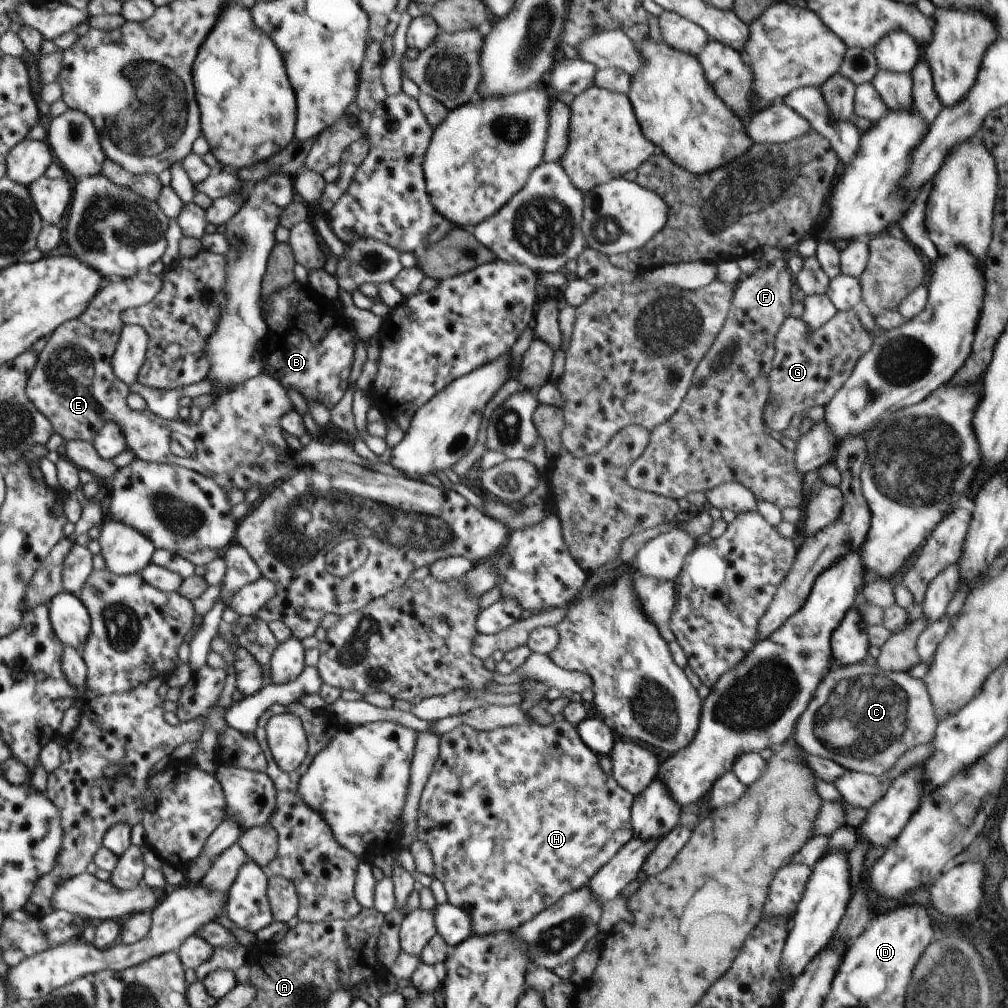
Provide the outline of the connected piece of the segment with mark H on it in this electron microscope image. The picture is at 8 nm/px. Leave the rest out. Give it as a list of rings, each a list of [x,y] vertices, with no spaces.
[[[555,718],[554,722],[550,723],[548,726],[542,726],[541,724],[528,722],[523,725],[515,727],[500,727],[499,729],[493,731],[479,731],[471,726],[461,724],[456,728],[453,728],[450,732],[444,733],[440,736],[440,746],[439,746],[439,755],[437,761],[434,763],[432,772],[428,777],[426,786],[421,794],[421,799],[418,807],[418,818],[417,818],[417,832],[415,838],[424,841],[431,850],[433,861],[434,861],[434,872],[432,876],[440,880],[444,885],[444,888],[447,892],[448,903],[465,910],[472,919],[473,932],[477,935],[492,934],[498,931],[512,931],[514,932],[521,924],[532,920],[533,916],[536,916],[539,912],[542,912],[545,908],[551,907],[553,904],[556,904],[556,901],[567,892],[575,891],[577,888],[582,888],[589,884],[589,880],[602,868],[621,848],[624,846],[632,837],[640,837],[642,840],[653,839],[654,837],[666,836],[676,825],[679,824],[679,816],[681,806],[674,800],[674,797],[671,795],[669,788],[665,785],[665,782],[662,779],[659,779],[658,776],[639,794],[634,796],[632,793],[629,793],[625,788],[622,788],[612,775],[607,775],[602,771],[600,767],[599,757],[595,752],[592,752],[588,748],[584,741],[580,738],[578,734],[577,727],[572,726],[565,718]]]

